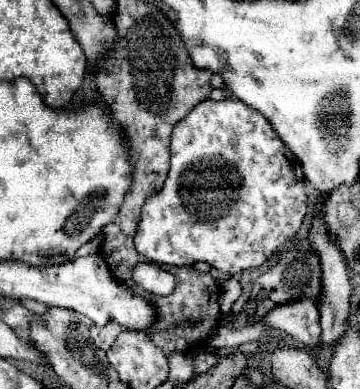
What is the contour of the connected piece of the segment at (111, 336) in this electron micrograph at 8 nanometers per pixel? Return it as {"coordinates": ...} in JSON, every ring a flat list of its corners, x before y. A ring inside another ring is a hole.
{"coordinates":[[107,325,101,331,95,331,95,327,91,327,91,339,95,341,95,345,99,349,107,351,115,343,115,339,121,331,125,331,125,327,119,327,119,325]]}

